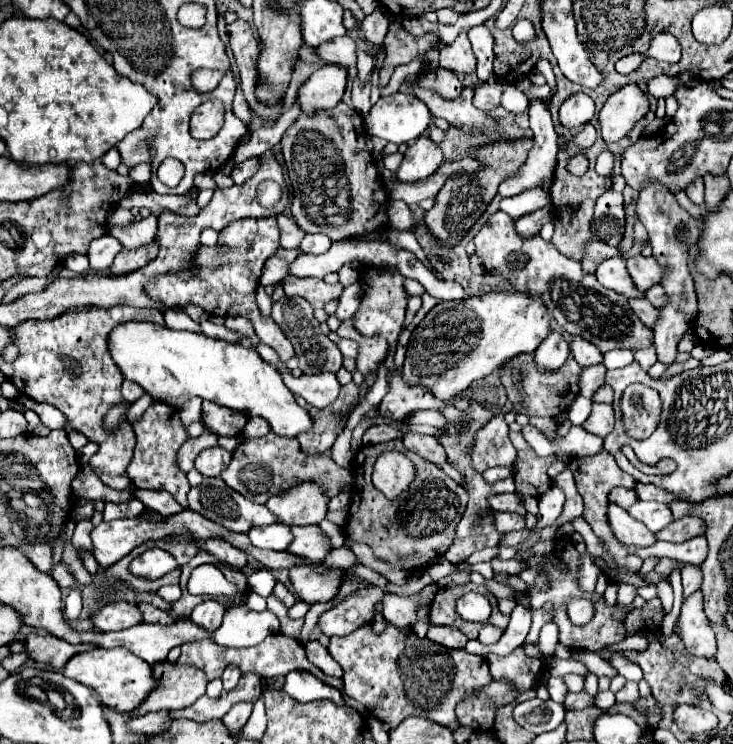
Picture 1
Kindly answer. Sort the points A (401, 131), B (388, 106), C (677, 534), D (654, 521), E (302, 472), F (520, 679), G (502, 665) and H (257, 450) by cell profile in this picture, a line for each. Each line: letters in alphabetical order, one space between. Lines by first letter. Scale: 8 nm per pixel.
A B
C
D
E H
F G

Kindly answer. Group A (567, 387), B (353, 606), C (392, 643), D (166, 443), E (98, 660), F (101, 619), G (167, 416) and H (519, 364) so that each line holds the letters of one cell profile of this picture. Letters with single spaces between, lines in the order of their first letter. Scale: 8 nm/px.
A H
B
C
D G
E
F

